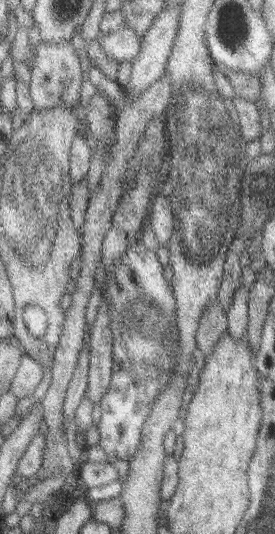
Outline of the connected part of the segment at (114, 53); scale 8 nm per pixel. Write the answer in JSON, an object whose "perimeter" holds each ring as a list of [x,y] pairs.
{"perimeter":[[[119,26],[115,30],[102,34],[97,43],[101,44],[107,59],[113,59],[117,64],[123,61],[133,61],[140,47],[140,36],[129,27]]]}

